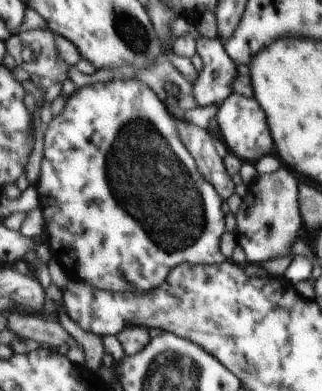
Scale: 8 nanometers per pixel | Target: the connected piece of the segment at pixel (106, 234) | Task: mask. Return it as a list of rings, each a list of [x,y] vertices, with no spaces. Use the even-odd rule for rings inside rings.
[[[112,80],[85,85],[74,91],[64,106],[64,110],[54,116],[45,125],[44,150],[40,167],[40,176],[35,185],[38,191],[38,211],[45,218],[44,242],[49,246],[52,260],[57,261],[69,279],[79,279],[86,284],[108,292],[134,292],[146,294],[149,290],[158,288],[170,271],[180,263],[194,265],[220,264],[227,258],[220,252],[220,238],[224,234],[224,218],[220,195],[210,182],[204,180],[197,164],[182,144],[174,118],[168,112],[165,104],[150,90],[146,84],[138,80]]]

